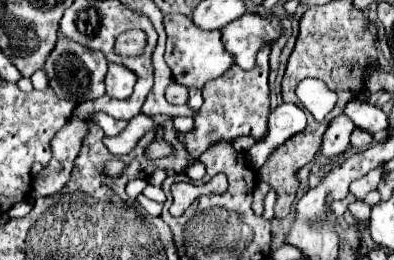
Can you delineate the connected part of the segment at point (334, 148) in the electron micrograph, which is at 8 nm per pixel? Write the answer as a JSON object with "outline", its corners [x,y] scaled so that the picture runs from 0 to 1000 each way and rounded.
{"outline":[[[876,442],[850,450],[835,473],[835,496],[825,504],[815,588],[825,604],[855,604],[855,596],[876,588],[886,573],[886,519],[896,496],[901,496],[896,465],[886,465]]]}

